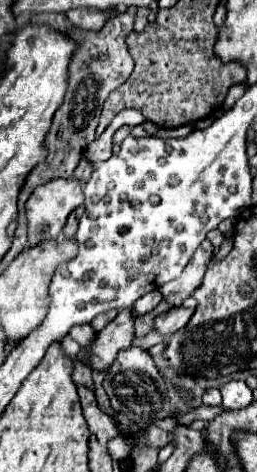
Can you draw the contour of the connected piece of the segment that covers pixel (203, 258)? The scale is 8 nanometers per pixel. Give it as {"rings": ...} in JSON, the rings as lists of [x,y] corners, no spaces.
{"rings":[[[205,239],[201,243],[201,247],[195,251],[195,255],[191,257],[191,261],[187,263],[187,267],[183,269],[183,273],[177,279],[165,283],[165,287],[161,287],[163,299],[171,307],[179,307],[183,303],[183,299],[191,297],[193,291],[201,285],[201,279],[203,279],[205,269],[211,259],[213,259],[213,245],[209,239]]]}

